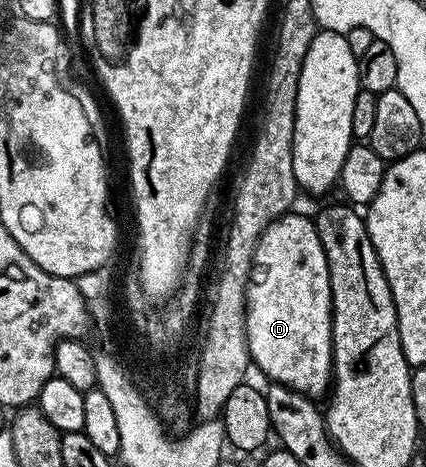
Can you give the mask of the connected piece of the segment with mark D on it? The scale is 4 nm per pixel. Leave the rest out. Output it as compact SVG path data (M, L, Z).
M288 211L279 217L264 231L257 243L257 251L251 264L251 280L247 282L247 350L251 352L254 368L259 368L271 383L287 385L291 389L304 393L306 397L319 399L326 394L333 384L333 366L331 364L331 284L329 283L329 267L327 256L321 247L321 239L315 230L314 220L310 216L302 217L296 211Z

